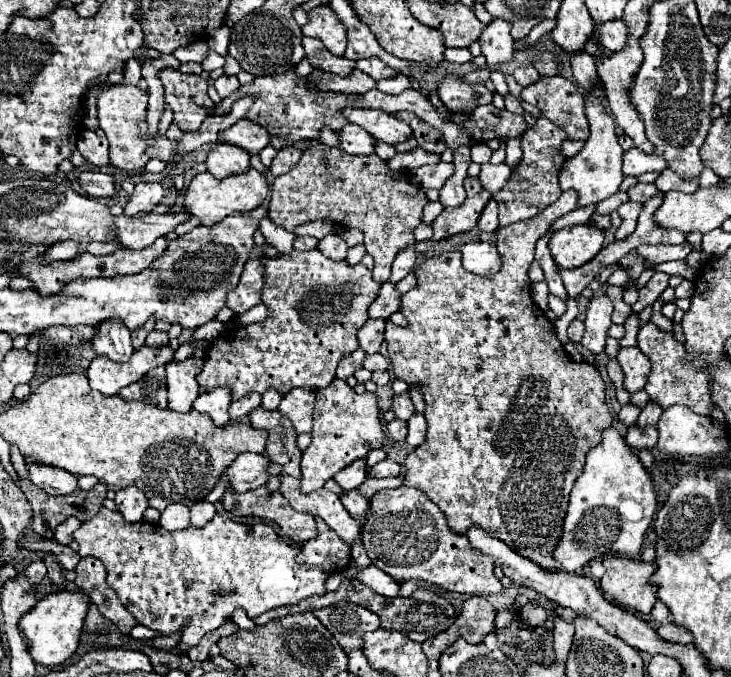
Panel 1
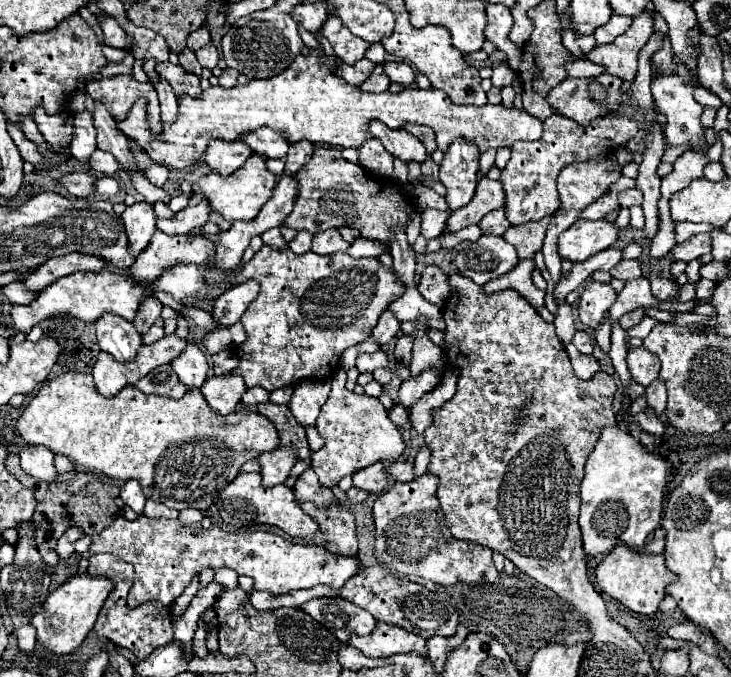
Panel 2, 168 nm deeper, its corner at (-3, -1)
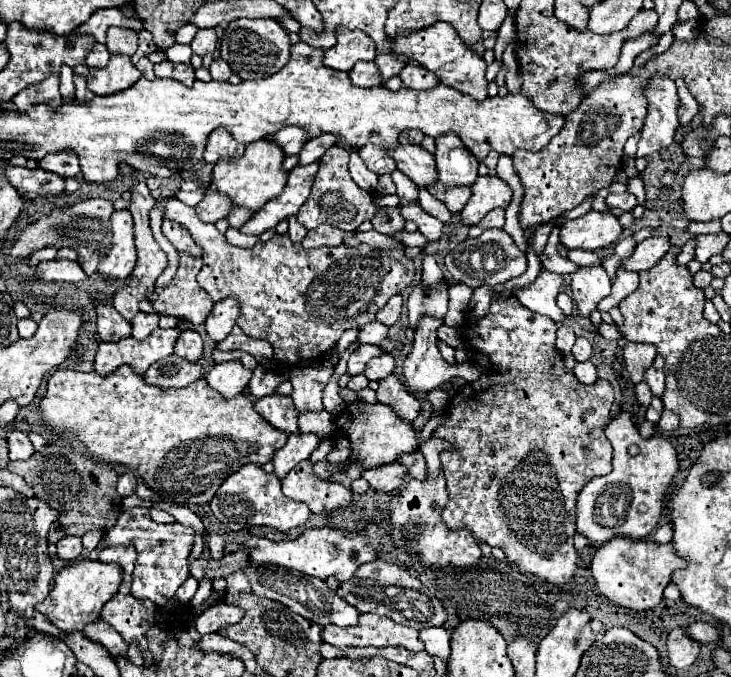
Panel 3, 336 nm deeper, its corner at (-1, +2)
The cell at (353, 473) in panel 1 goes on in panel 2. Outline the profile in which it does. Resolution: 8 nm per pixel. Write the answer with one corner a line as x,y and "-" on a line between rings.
377,462
369,468
363,468
359,472
353,474
353,486
367,490
367,492
375,492
381,494
387,486
389,486
389,474
385,472
385,464

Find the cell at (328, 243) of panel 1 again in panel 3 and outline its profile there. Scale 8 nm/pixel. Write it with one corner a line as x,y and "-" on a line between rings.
325,223
325,225
309,231
307,237
301,241
301,245
305,249
313,249
313,247
335,247
335,245
343,243
343,237
345,237
345,233
341,229

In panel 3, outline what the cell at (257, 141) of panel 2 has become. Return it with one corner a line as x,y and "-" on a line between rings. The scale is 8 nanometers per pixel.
285,127
277,131
277,135
271,135
269,141
275,141
285,151
285,155
297,155
307,141
307,135
301,127

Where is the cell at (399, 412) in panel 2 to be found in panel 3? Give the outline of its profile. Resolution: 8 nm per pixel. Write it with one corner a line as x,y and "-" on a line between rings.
389,375
381,381
377,389
377,401
387,403
397,417
413,421
420,414
423,402
411,394
395,375

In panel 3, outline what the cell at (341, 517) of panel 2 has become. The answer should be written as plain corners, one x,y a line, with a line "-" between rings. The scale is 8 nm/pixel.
305,461
289,471
283,479
283,493
293,501
307,503
311,513
331,513
349,507
353,493
341,483
319,479
311,467
313,463

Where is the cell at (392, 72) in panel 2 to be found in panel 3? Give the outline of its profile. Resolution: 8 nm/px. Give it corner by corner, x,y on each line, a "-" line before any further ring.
405,65
401,69
399,77
401,77
403,85
409,89
429,89
439,83
439,79
431,71
423,69
423,67
413,67
413,65

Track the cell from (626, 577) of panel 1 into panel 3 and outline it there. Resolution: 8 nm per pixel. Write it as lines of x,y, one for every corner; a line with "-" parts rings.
615,537
601,545
591,561
591,573
599,591
615,605
633,609
633,611
649,611
663,599
663,589
671,581
671,573
683,569
685,561
675,555
671,543
657,545
653,541
633,541
627,537

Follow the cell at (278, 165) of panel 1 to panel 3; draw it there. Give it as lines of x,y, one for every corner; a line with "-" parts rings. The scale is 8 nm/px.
329,133
305,141
305,147
303,147
301,153
299,153
299,163
301,163
301,165
309,165
309,163
319,161
319,159
323,157
323,153
325,153
331,145
335,145
335,143
339,143
339,139
337,139
335,135
329,135

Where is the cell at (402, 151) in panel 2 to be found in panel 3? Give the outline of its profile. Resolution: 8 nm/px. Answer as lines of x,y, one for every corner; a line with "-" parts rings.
397,145
387,151
393,159
399,171
403,171
415,185
429,187
437,181
437,169
435,159
429,151
425,151
421,145

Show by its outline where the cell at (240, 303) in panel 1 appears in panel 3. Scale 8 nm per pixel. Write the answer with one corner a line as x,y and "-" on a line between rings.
227,297
223,301
217,301
213,305
213,311
209,313
209,319
205,321
209,337
213,341
223,341
231,333
239,315
241,315
241,305
237,303
237,299

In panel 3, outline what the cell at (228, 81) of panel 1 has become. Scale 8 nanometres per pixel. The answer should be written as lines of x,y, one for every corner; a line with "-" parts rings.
223,59
213,61
213,65
209,67
209,71
211,71
211,77
215,81
229,81
229,77
231,77
231,67

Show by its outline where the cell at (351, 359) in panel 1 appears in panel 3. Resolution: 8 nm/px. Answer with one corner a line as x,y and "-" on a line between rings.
373,321
373,323
365,325
365,327
359,331
357,341
359,341
359,345
363,345
363,343
379,345
385,337
387,337
387,327
385,327
383,323
379,323
379,321

